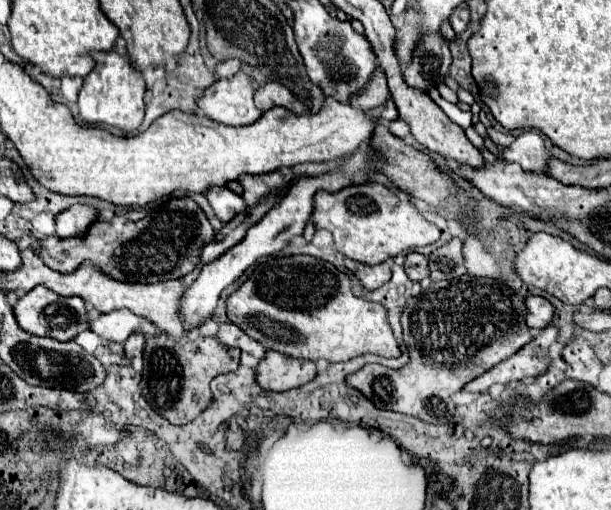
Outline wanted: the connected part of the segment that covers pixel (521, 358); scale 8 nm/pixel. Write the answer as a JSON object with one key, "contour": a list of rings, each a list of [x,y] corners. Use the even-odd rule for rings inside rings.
{"contour":[[[554,325],[544,327],[522,351],[518,351],[518,355],[512,355],[510,359],[482,373],[478,379],[472,379],[470,383],[466,383],[464,391],[484,393],[494,383],[506,385],[512,381],[522,381],[526,377],[538,377],[550,365],[548,345],[554,343],[556,337],[558,337],[558,329]]]}

